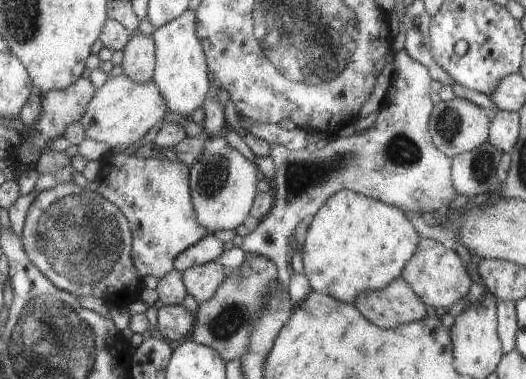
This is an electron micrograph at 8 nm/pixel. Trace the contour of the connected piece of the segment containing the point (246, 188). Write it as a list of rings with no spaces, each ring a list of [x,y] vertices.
[[[205,136],[202,156],[190,167],[191,202],[195,208],[195,219],[208,233],[218,230],[232,230],[251,213],[252,194],[256,194],[258,170],[242,154],[230,148],[224,138]]]

